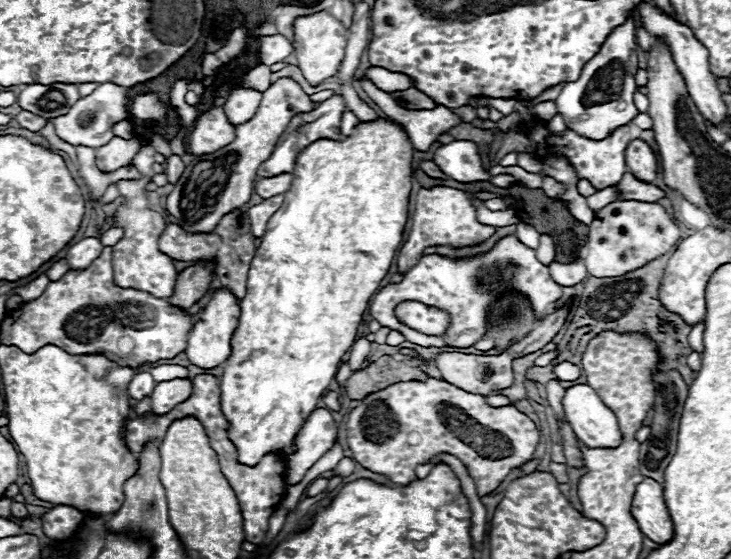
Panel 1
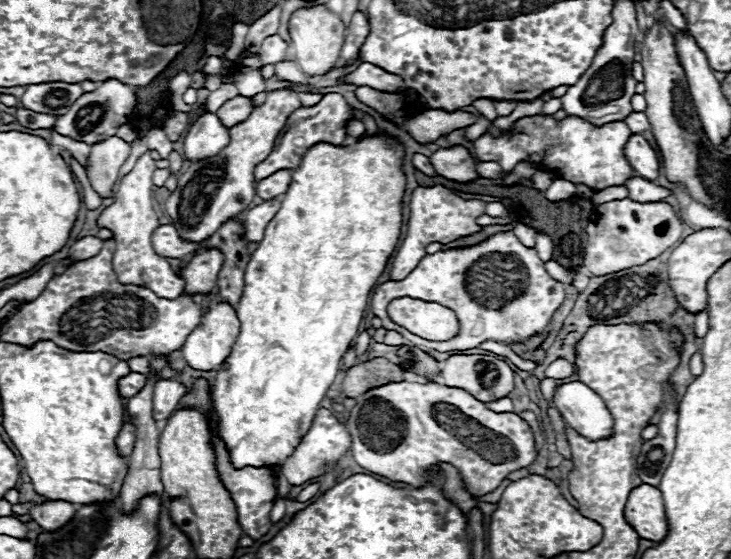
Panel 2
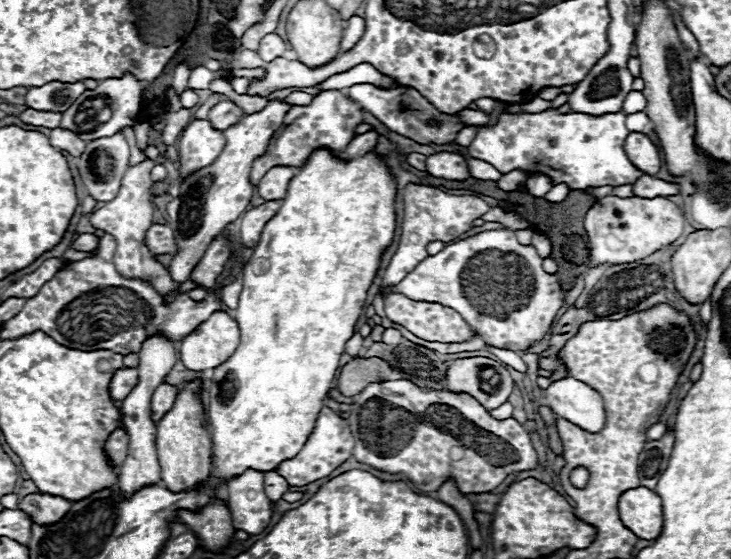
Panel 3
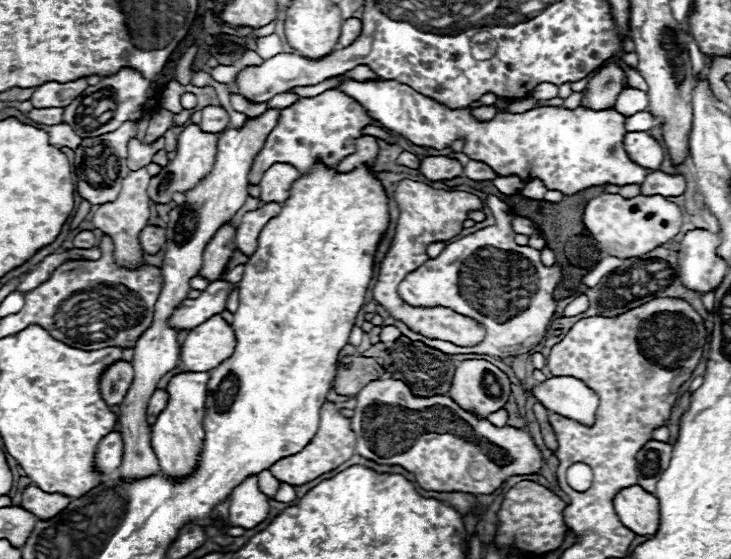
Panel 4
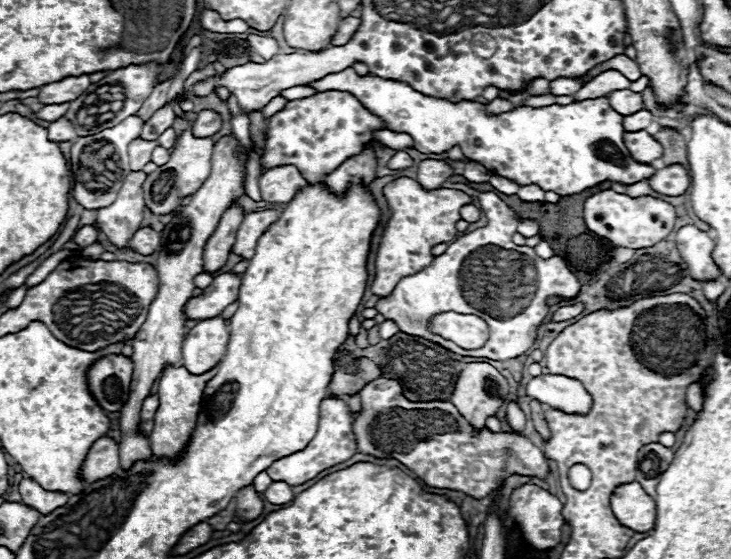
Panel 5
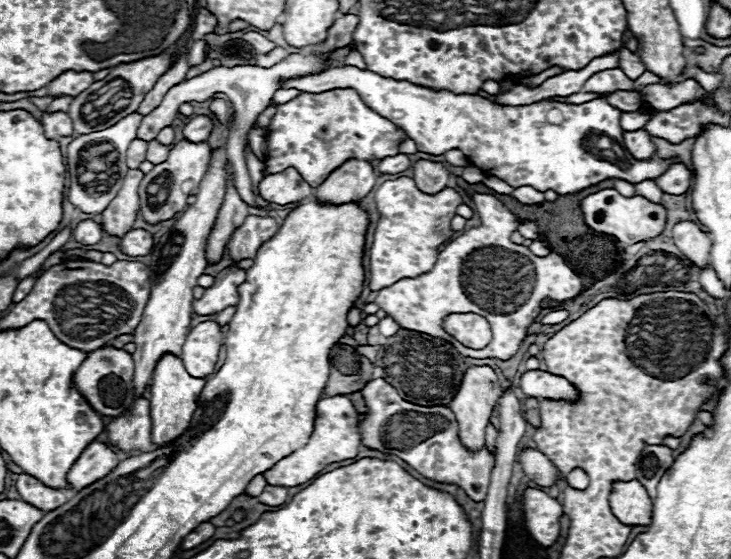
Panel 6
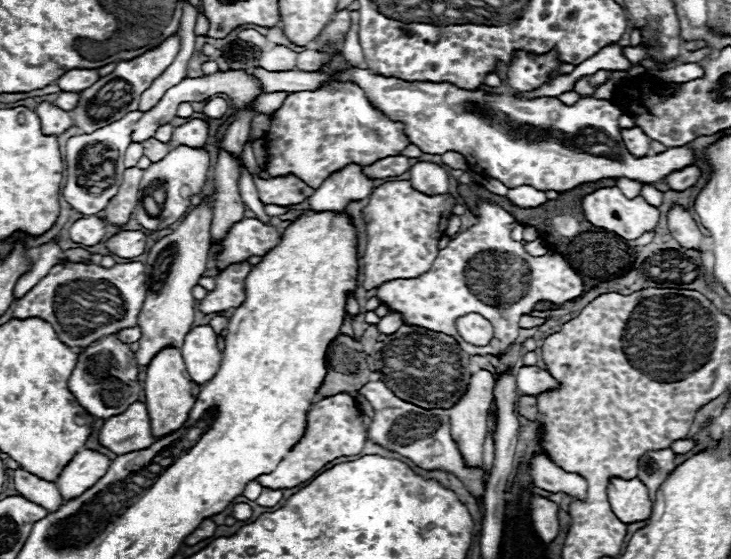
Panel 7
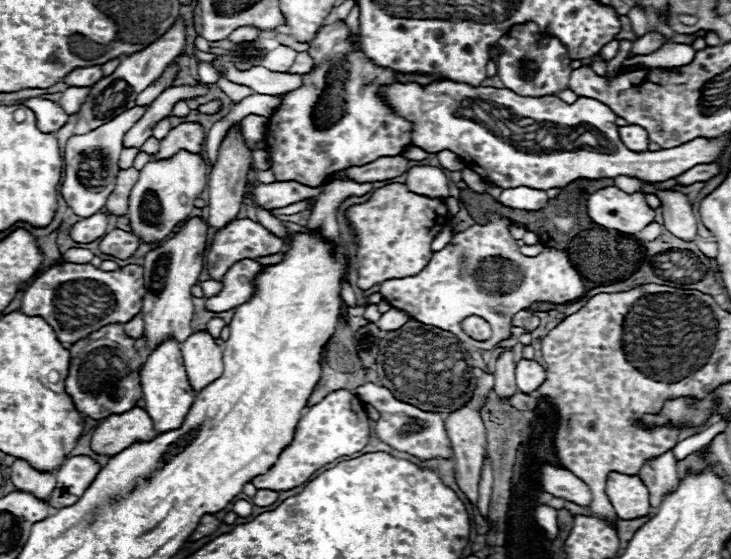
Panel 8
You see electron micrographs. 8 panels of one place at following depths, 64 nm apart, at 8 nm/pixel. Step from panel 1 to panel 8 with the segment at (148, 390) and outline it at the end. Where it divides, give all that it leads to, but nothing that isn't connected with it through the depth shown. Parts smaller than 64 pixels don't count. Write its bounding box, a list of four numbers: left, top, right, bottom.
[66,324,144,420]

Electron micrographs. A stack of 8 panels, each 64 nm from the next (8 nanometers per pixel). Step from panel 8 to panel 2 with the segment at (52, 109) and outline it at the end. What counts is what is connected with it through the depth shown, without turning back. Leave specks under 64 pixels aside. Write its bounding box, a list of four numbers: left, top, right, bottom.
[52,132,90,166]

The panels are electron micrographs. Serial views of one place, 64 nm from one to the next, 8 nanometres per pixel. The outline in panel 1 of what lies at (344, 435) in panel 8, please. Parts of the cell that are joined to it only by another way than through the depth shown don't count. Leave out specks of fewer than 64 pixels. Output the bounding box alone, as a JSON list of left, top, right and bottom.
[286,408,336,484]

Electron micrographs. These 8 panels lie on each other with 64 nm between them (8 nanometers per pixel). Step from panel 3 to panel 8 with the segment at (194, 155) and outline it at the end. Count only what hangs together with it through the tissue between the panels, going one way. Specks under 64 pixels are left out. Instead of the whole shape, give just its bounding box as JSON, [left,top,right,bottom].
[128,150,208,242]

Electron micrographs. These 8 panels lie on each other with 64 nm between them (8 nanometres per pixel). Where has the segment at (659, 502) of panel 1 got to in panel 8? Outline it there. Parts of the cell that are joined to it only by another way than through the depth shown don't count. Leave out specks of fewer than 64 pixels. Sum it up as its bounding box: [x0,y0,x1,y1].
[606,472,652,520]

